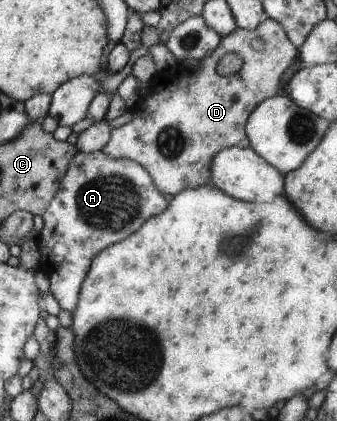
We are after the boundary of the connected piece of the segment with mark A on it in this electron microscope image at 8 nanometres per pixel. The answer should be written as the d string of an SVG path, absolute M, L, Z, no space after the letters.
M94 151L79 154L71 160L67 174L63 176L58 194L41 215L43 227L36 239L41 254L38 270L44 272L50 281L50 290L58 301L61 310L74 312L79 304L84 279L91 270L91 262L104 248L128 238L136 232L150 216L156 216L167 210L168 202L162 196L158 186L154 186L152 175L135 160L111 157L105 152Z

